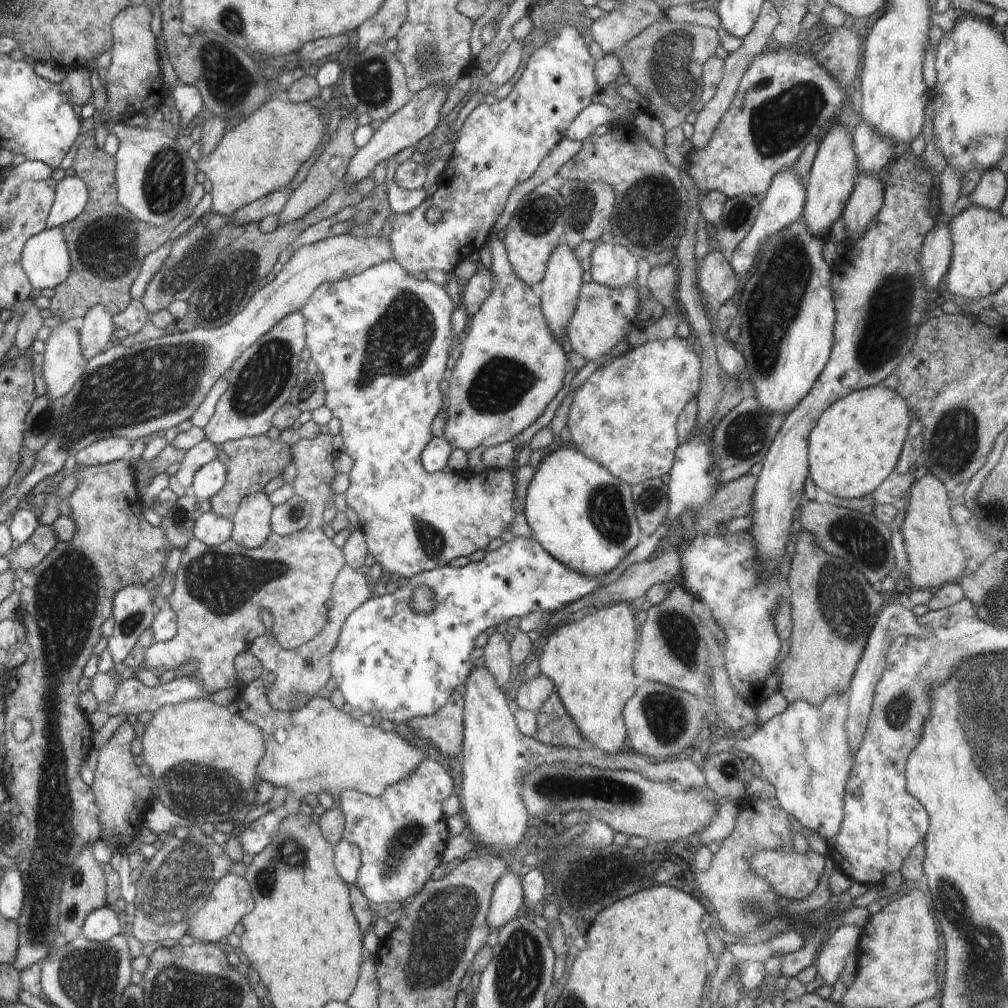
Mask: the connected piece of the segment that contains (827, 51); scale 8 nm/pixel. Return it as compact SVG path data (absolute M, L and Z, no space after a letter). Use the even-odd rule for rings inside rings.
M840 27L830 30L832 37L822 50L816 54L815 59L828 72L832 72L844 89L857 82L856 70L860 56L863 55L862 41L860 36L854 32L854 28Z

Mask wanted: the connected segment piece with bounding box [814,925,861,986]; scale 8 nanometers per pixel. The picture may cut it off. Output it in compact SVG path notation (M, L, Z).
M841 925L830 935L828 942L821 946L821 951L816 956L814 964L822 980L833 986L842 974L847 957L850 954L856 955L858 952L861 928L854 925Z

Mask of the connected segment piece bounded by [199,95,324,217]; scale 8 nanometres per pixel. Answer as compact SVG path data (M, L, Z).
M283 95L264 102L243 122L230 126L212 152L200 158L203 180L213 198L211 210L229 217L247 204L288 186L318 142L322 142L322 134L324 120L310 102L295 103Z

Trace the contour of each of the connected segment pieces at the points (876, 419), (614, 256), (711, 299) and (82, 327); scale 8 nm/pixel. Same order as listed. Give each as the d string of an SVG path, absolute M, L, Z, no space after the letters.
M883 385L858 389L832 403L816 421L808 437L809 477L820 489L840 498L862 498L895 470L911 425L912 412L904 397Z
M595 242L591 252L592 280L599 285L621 289L638 278L638 257L618 242Z
M719 248L710 251L703 259L702 266L697 270L697 285L702 292L706 305L717 307L723 305L730 298L737 298L738 276Z
M96 305L79 320L79 332L85 359L108 348L115 326L113 314L104 306Z

